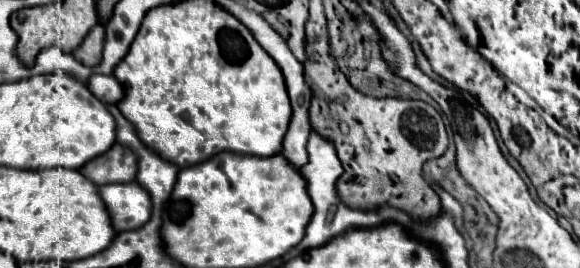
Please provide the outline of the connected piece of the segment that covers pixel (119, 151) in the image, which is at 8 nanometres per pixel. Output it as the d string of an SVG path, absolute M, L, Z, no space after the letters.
M114 144L106 154L82 166L80 172L98 186L114 182L132 182L138 172L138 158L130 148Z

